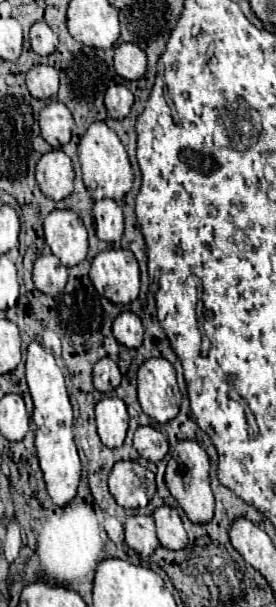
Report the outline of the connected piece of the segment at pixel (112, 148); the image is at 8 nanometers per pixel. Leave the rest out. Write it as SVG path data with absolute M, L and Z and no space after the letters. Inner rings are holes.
M95 121L83 135L83 139L79 143L79 163L81 163L85 187L95 201L107 197L107 199L113 199L119 203L131 191L133 173L131 173L127 151L123 147L123 143L119 141L117 133L111 131L105 123Z

